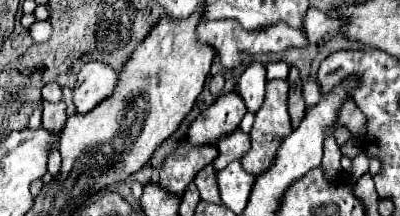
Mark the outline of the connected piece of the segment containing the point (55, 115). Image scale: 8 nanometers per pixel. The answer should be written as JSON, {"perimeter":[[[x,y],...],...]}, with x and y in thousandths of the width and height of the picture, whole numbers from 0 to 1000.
{"perimeter":[[[108,477],[108,588],[123,616],[153,616],[158,579],[168,560],[168,523],[163,523],[163,477]]]}

